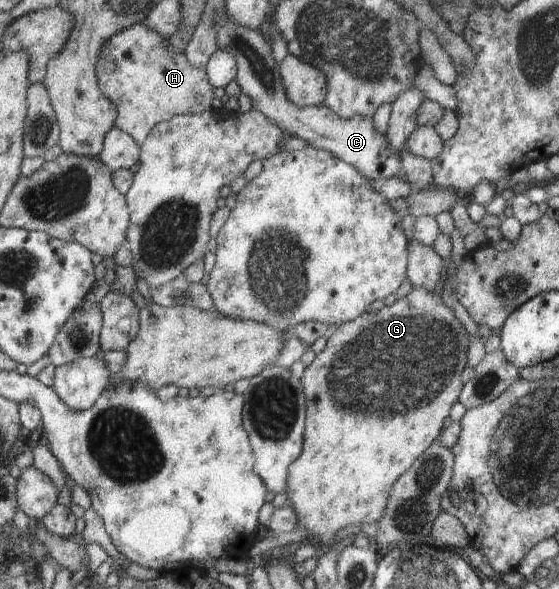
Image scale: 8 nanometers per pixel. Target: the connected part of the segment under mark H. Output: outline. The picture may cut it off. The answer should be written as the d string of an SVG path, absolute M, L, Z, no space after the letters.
M136 24L111 35L101 45L97 57L95 67L97 85L105 97L117 107L118 115L114 127L133 137L133 140L141 146L157 123L177 115L195 115L195 113L210 111L212 107L213 91L207 81L206 69L191 65L185 53L169 51L167 45L169 45L167 38L151 31L145 25Z

